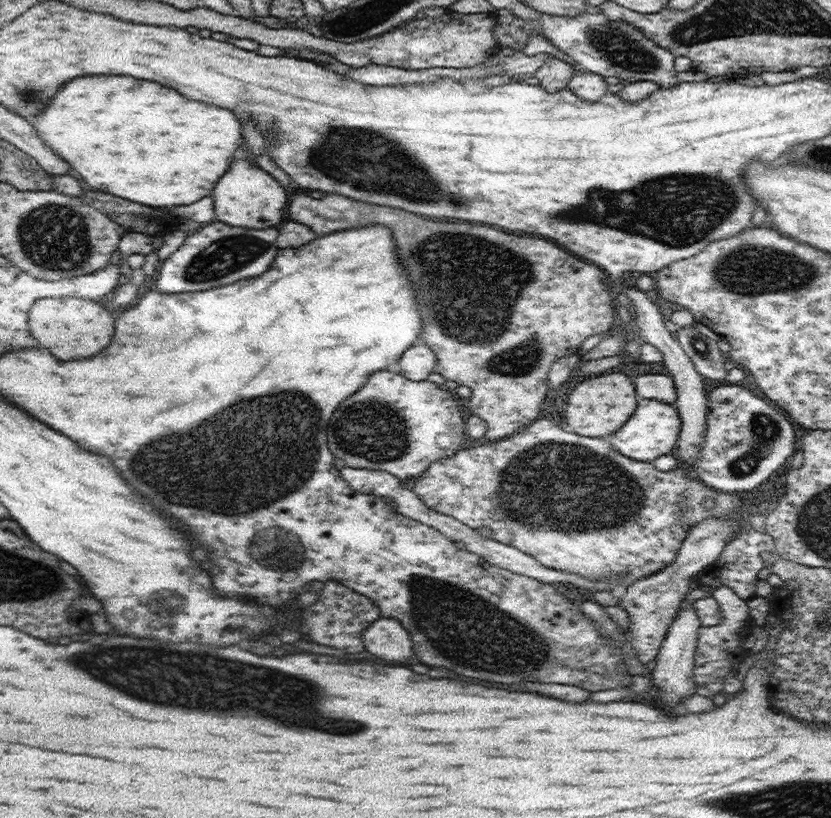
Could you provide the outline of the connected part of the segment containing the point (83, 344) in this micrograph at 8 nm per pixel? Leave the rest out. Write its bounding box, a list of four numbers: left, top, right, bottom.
[28,296,114,360]

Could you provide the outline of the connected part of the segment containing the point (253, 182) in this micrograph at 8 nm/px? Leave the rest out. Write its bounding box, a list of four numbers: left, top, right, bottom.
[212,158,289,227]

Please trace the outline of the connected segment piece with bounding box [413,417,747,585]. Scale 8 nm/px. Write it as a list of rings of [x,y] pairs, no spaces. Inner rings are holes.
[[[539,417],[530,422],[526,427],[518,430],[516,433],[507,436],[506,438],[498,439],[497,441],[480,440],[475,442],[475,445],[468,449],[460,449],[456,454],[433,462],[419,477],[414,485],[413,491],[418,495],[418,498],[432,510],[453,516],[460,522],[467,524],[478,532],[478,528],[488,526],[492,530],[493,535],[490,539],[496,540],[501,544],[508,544],[514,548],[530,554],[540,564],[552,569],[566,571],[580,576],[585,576],[588,580],[606,580],[607,578],[621,578],[622,583],[626,585],[632,584],[646,576],[658,573],[661,569],[666,569],[668,565],[675,561],[678,557],[678,551],[682,547],[686,535],[692,526],[696,526],[700,521],[711,516],[719,516],[725,518],[731,512],[737,512],[741,508],[745,508],[746,500],[744,496],[738,493],[725,493],[715,491],[713,488],[707,487],[695,474],[694,468],[690,465],[685,465],[680,462],[674,470],[662,472],[658,470],[651,462],[642,462],[641,460],[631,459],[629,456],[624,456],[622,453],[616,452],[606,440],[602,438],[590,438],[590,436],[578,436],[574,432],[566,432],[562,430],[558,424],[554,424],[550,418]],[[706,498],[714,498],[716,506],[705,510],[702,502]],[[685,500],[687,508],[683,515],[679,515],[681,502]]]

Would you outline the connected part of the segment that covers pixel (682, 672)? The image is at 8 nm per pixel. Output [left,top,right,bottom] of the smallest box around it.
[652,599,700,716]

